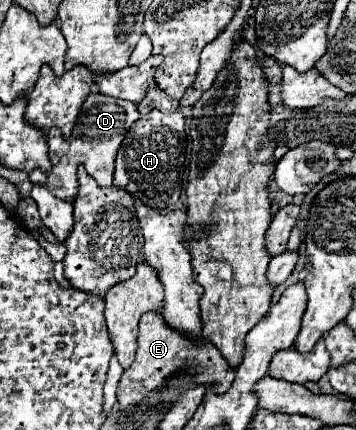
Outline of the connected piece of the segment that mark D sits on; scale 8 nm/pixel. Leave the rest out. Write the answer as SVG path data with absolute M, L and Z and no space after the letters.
M91 92L79 112L77 124L73 128L73 134L69 138L61 136L57 128L47 132L47 144L49 144L49 160L53 164L51 176L46 176L39 169L32 170L28 176L33 184L42 184L53 192L53 196L73 202L77 198L77 184L75 184L75 166L85 166L87 174L97 180L101 188L111 186L113 172L115 172L115 152L121 148L121 142L125 134L129 132L131 124L139 120L141 114L137 112L137 106L131 102L121 102L117 98L105 98L99 92Z

